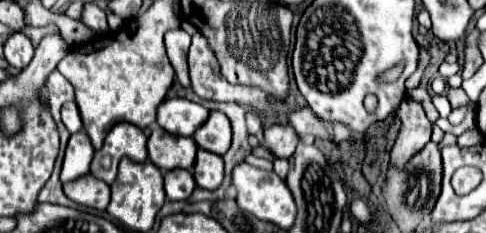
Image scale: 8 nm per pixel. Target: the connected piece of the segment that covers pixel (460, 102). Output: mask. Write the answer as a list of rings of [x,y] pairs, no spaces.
[[[456,88],[456,90],[448,90],[448,100],[452,104],[452,108],[460,108],[460,106],[466,106],[470,102],[470,98],[464,94],[462,88]]]

